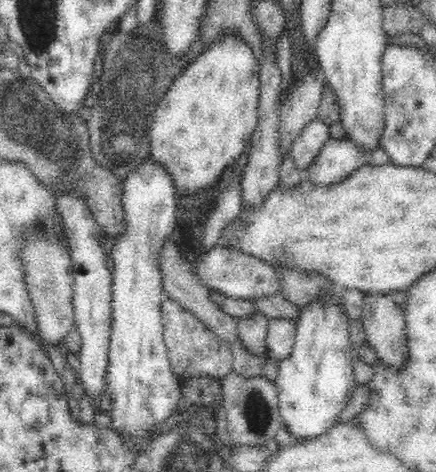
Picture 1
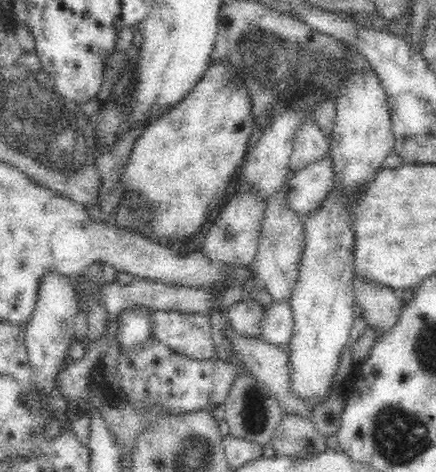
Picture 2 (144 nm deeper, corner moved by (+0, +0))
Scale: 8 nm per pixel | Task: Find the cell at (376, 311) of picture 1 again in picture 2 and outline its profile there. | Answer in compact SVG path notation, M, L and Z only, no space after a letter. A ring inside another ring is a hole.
M354 280L354 300L362 308L366 324L376 330L378 340L394 330L404 306L400 292L362 280Z

